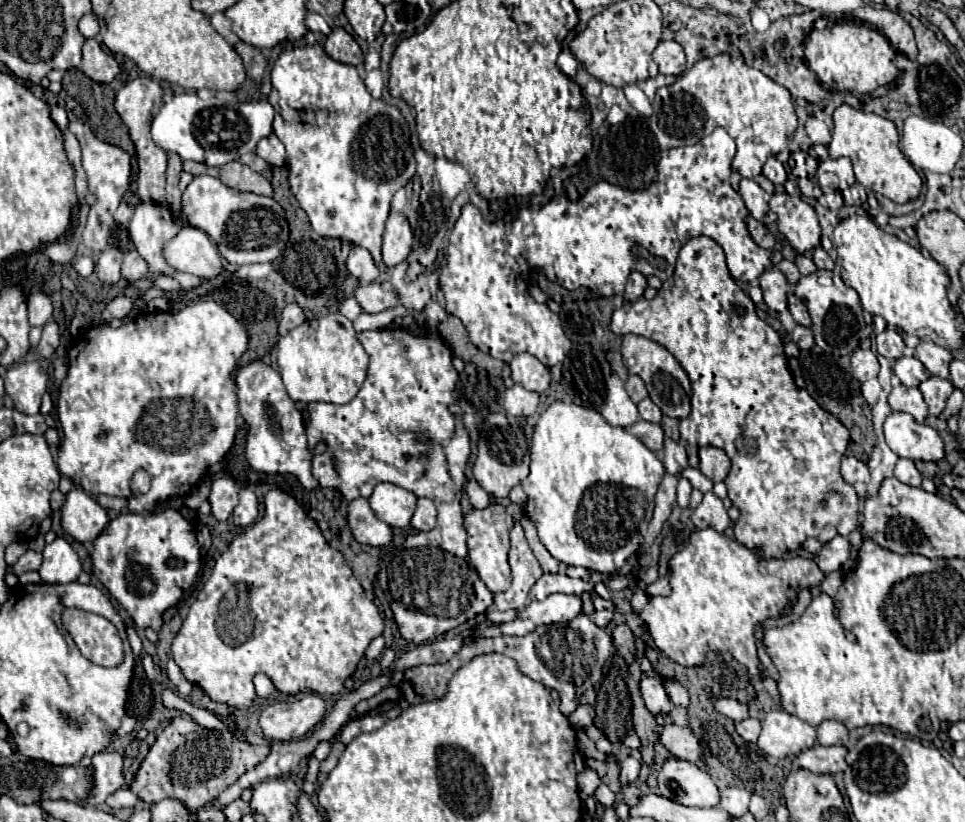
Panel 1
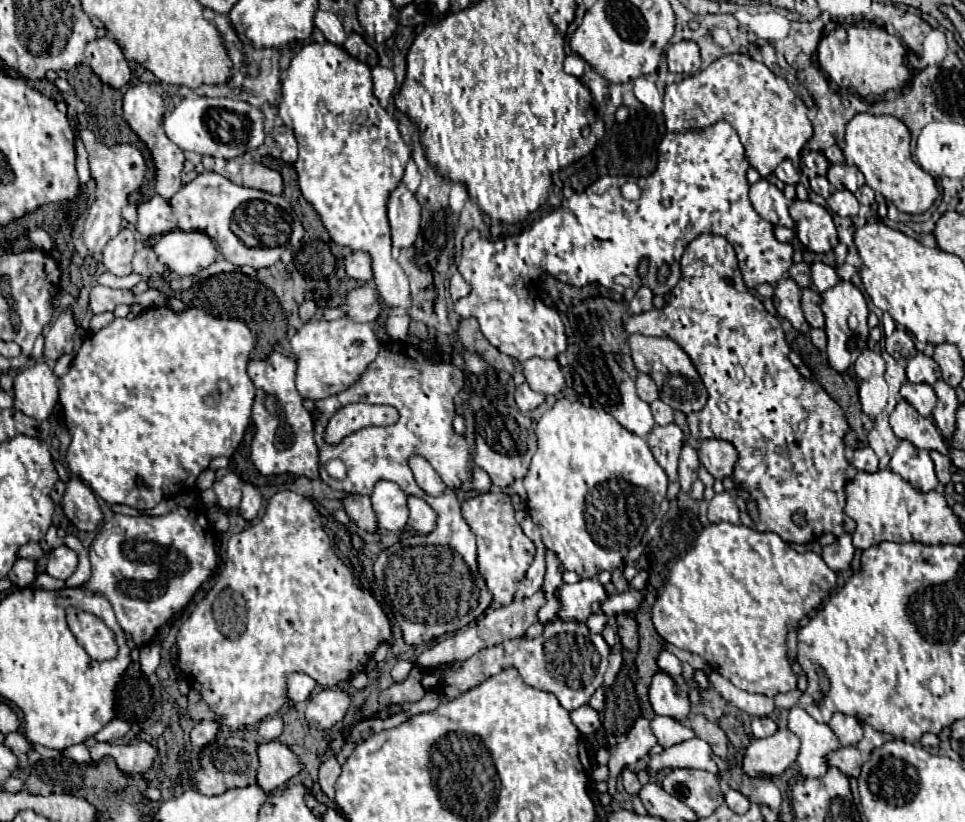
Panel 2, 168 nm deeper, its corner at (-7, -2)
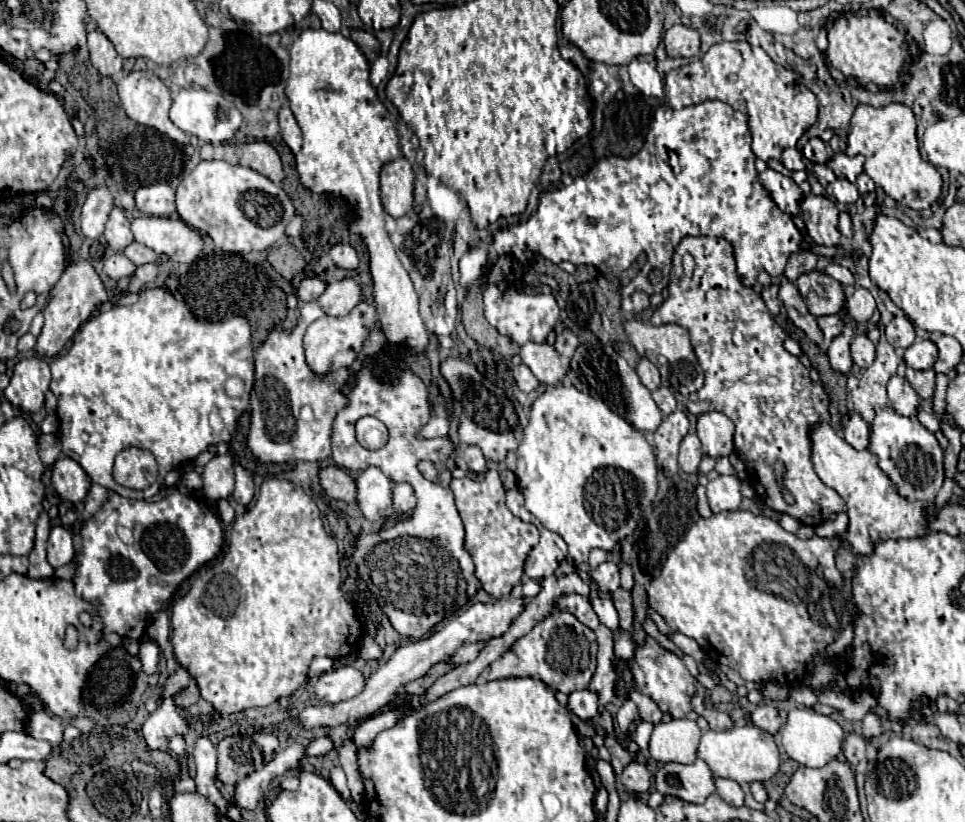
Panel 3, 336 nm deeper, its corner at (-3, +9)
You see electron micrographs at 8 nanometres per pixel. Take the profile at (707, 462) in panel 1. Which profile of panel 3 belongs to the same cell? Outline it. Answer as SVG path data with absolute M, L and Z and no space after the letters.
M718 411L698 417L698 437L702 451L708 457L730 457L734 451L734 425Z

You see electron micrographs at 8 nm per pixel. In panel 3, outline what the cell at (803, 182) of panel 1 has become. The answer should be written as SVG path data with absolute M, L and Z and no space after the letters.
M813 164L813 166L812 173L824 187L837 179L834 172L827 167L827 164Z

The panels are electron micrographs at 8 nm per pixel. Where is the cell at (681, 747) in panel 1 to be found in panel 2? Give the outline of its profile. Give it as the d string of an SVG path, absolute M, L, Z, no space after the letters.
M698 714L696 718L692 718L692 728L696 730L696 734L698 734L702 740L706 740L706 742L712 746L714 756L726 758L728 738L726 738L724 730L722 730L718 724L714 724L714 722L706 720L702 714Z

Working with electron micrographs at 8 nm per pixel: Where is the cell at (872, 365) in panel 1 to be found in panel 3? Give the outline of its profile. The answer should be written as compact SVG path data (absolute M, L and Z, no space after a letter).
M856 335L852 345L850 345L850 351L852 351L852 359L854 363L860 367L860 369L866 369L874 363L874 357L876 357L876 345L866 337L866 335Z

